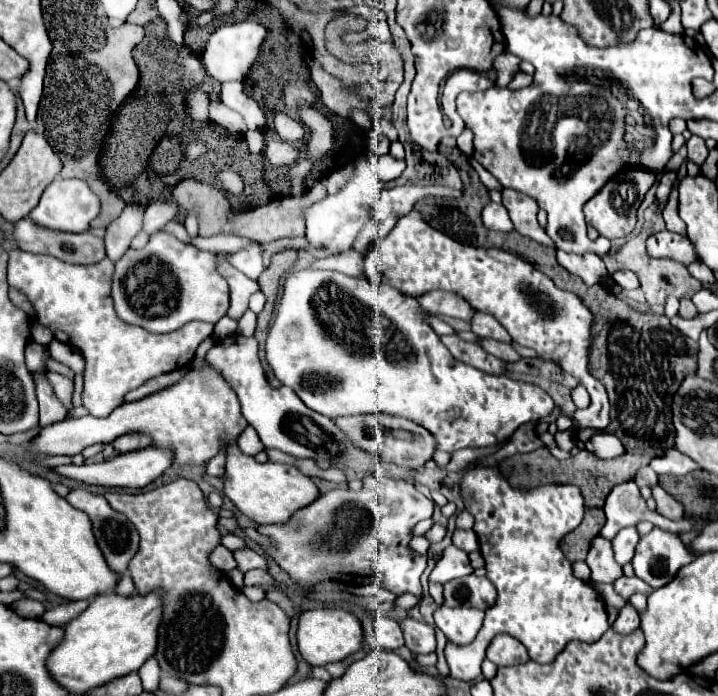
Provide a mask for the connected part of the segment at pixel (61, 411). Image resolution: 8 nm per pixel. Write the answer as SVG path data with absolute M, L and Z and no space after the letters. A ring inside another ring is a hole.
M47 370L33 372L35 382L37 382L37 400L39 400L39 412L41 412L41 426L49 426L49 424L59 422L67 416L65 406L53 394L53 388L47 382L45 374L47 374Z

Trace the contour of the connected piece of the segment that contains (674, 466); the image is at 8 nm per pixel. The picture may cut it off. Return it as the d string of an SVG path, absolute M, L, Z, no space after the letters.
M671 448L665 452L663 458L651 460L649 464L659 476L683 476L683 474L693 474L695 470L701 470L701 466L691 460L689 456L681 454L677 448Z

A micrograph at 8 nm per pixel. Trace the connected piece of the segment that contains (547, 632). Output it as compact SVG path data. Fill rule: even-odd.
M479 468L479 470L467 470L461 482L461 496L465 502L465 508L475 518L475 534L481 544L481 554L485 558L487 578L497 590L495 606L487 608L485 622L475 640L467 646L455 646L453 642L447 642L445 646L445 660L449 664L451 678L459 680L473 680L481 676L481 662L485 660L485 650L491 644L491 640L497 634L509 634L517 638L527 650L531 660L549 664L555 660L559 650L571 640L581 642L595 642L607 632L607 610L601 600L601 596L595 592L591 584L585 584L583 580L577 580L571 570L571 562L563 556L559 548L559 540L575 530L583 520L583 496L579 488L575 486L545 486L535 488L531 492L515 490L503 480L497 472L497 468Z

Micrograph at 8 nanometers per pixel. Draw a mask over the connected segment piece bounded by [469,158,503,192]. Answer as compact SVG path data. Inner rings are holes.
M474 158L469 159L470 164L475 168L478 173L481 182L489 189L495 189L499 192L503 189L503 186L497 181L497 179L485 170Z

